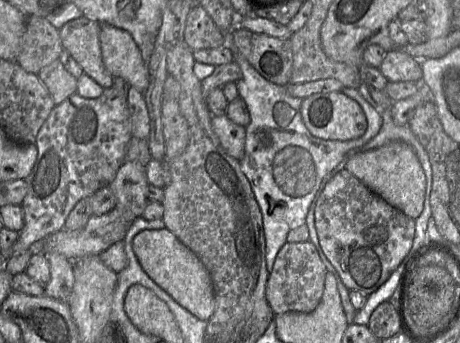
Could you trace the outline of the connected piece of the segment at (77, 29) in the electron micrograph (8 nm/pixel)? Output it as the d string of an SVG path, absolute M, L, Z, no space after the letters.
M85 16L65 23L59 30L62 47L80 65L83 73L104 89L113 86L114 77L106 69L100 46L100 23Z

